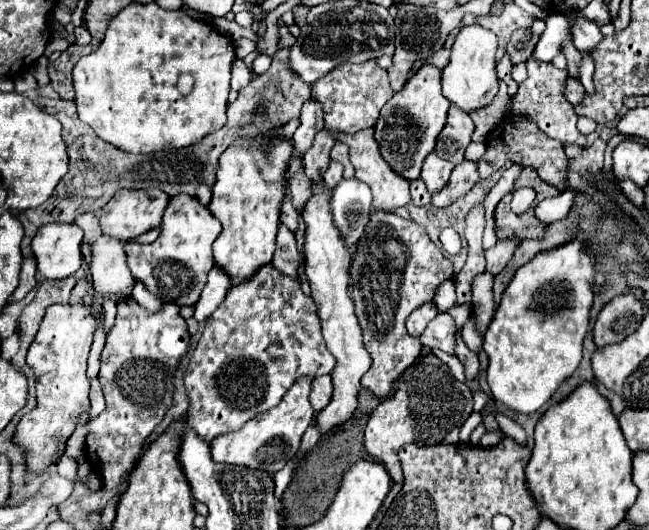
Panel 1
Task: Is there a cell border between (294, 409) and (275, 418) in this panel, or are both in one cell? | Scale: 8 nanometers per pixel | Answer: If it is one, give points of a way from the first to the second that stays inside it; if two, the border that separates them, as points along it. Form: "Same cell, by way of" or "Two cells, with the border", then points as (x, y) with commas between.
Same cell, by way of (283, 409)

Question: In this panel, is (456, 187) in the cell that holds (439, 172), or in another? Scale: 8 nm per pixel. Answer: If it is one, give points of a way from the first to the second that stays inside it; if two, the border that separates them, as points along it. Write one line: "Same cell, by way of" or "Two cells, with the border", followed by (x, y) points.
Two cells, with the border (433, 194), (438, 193), (438, 191), (441, 191), (446, 186), (447, 180), (449, 180), (450, 175), (452, 175), (452, 171), (454, 170), (455, 166)

